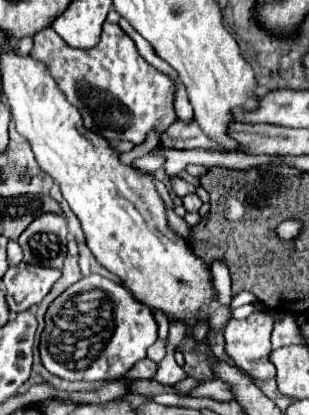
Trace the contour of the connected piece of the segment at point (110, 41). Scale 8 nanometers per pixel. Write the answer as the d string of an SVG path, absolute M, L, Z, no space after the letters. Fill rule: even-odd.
M103 24L103 34L101 34L101 42L91 48L91 50L75 50L71 46L67 46L61 36L57 36L57 32L53 28L45 28L41 32L35 34L35 46L31 50L31 58L39 60L45 64L49 76L59 84L59 90L65 94L67 102L73 104L75 108L79 108L85 128L91 128L99 134L103 134L105 138L121 138L121 140L129 140L135 146L143 144L149 136L149 132L155 130L157 138L163 136L163 132L167 132L167 124L171 124L171 120L175 120L175 80L171 80L171 76L159 72L157 68L153 68L149 62L145 62L141 58L141 54L137 52L135 42L117 26L117 24Z

